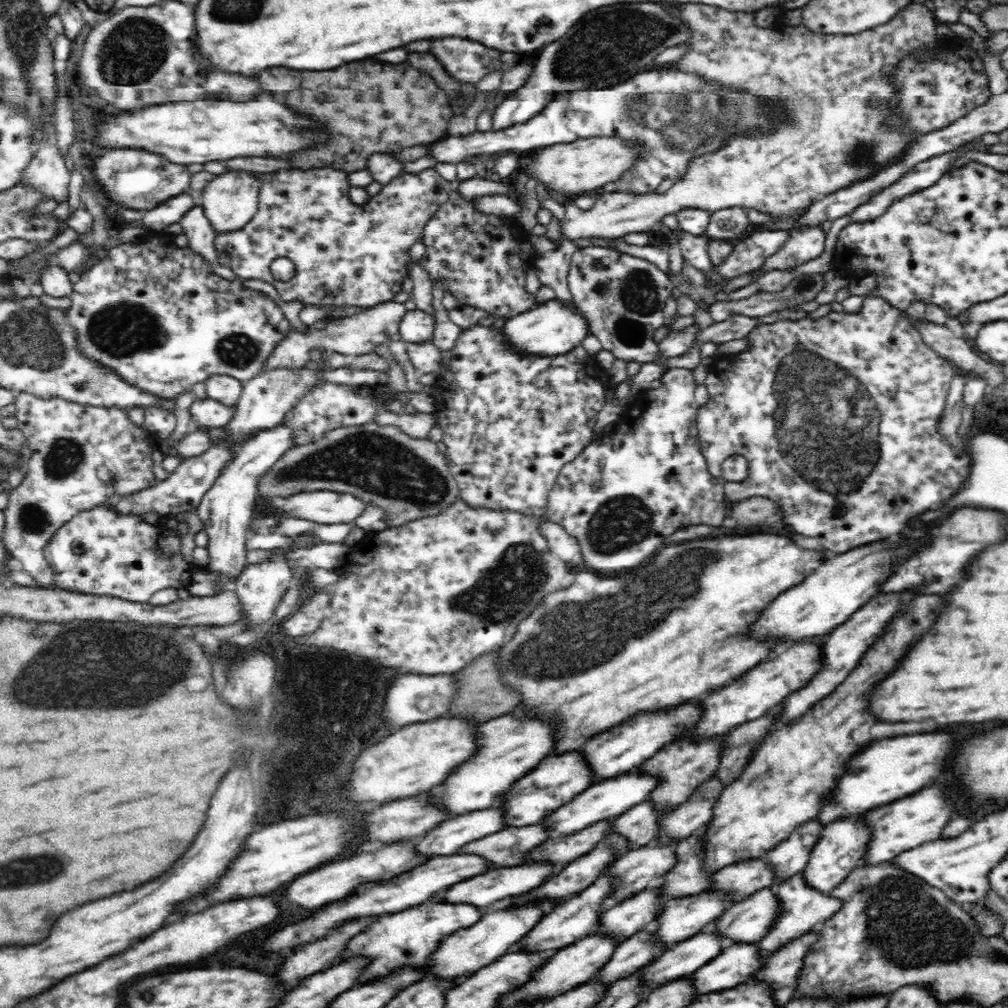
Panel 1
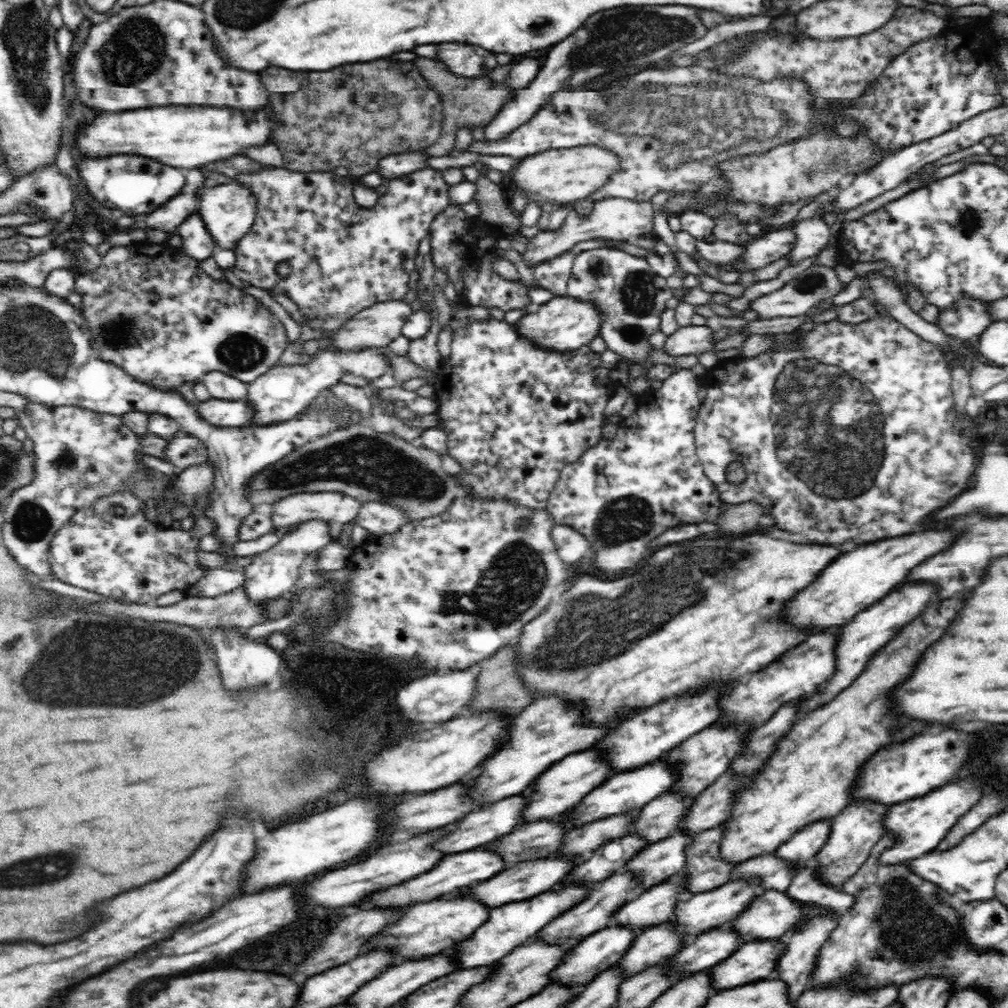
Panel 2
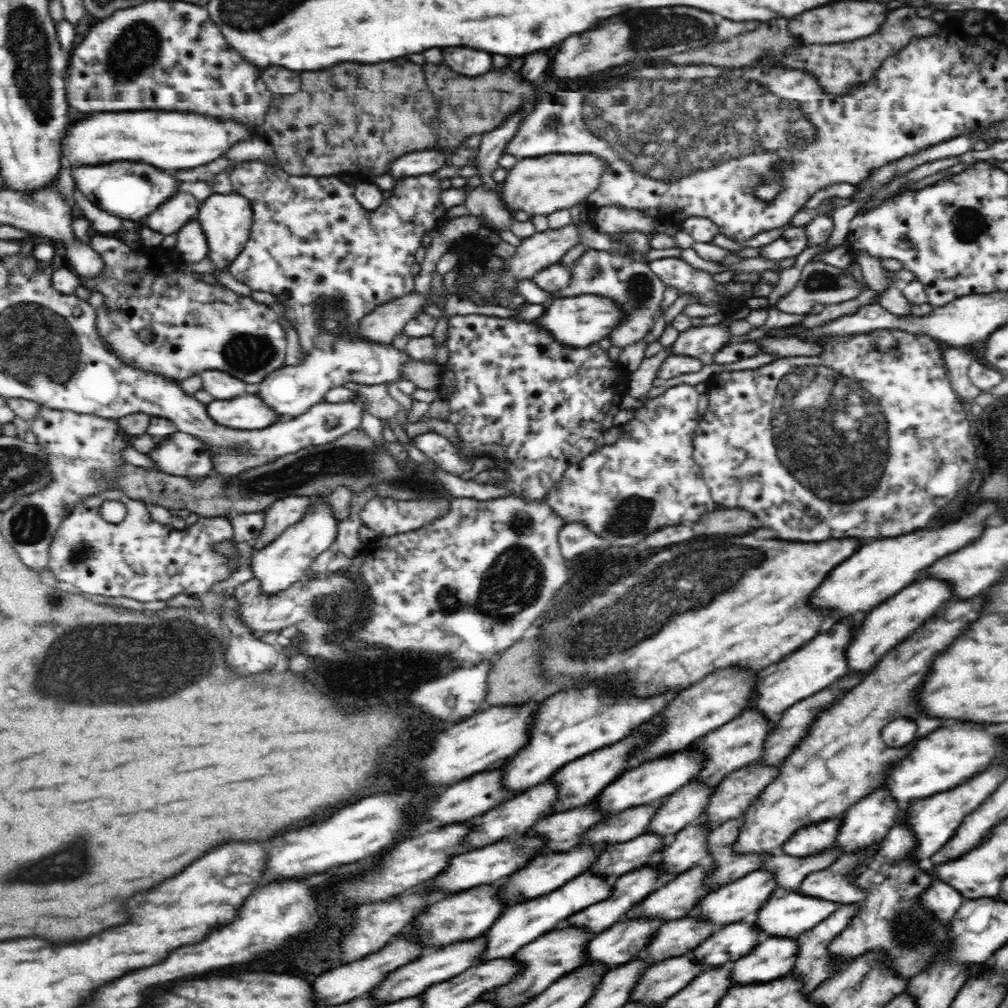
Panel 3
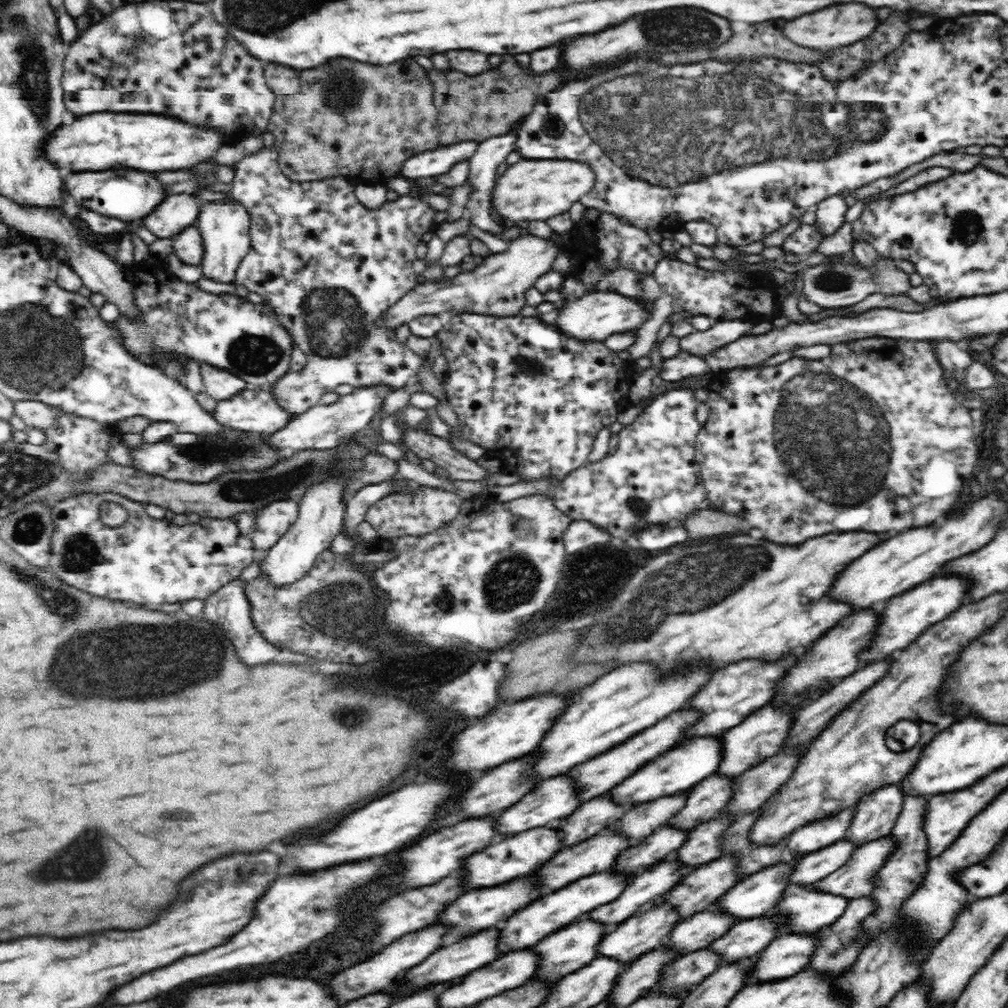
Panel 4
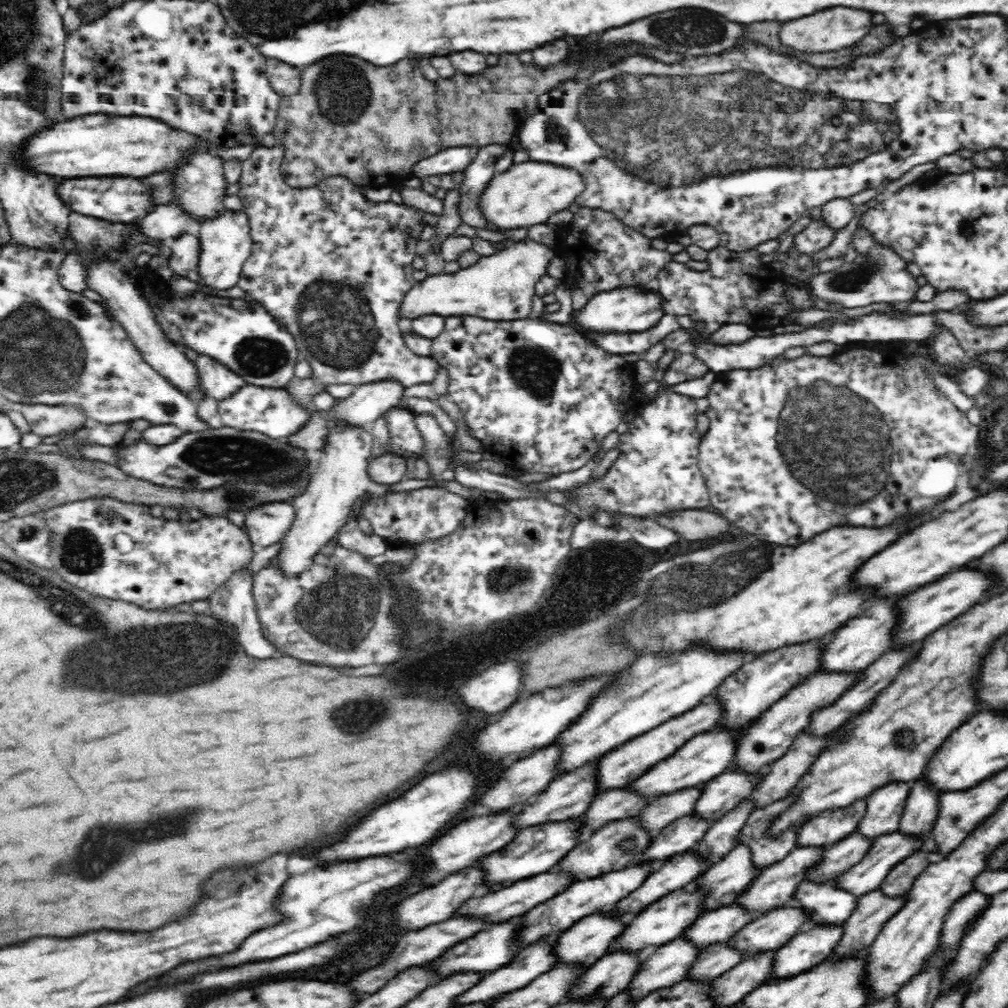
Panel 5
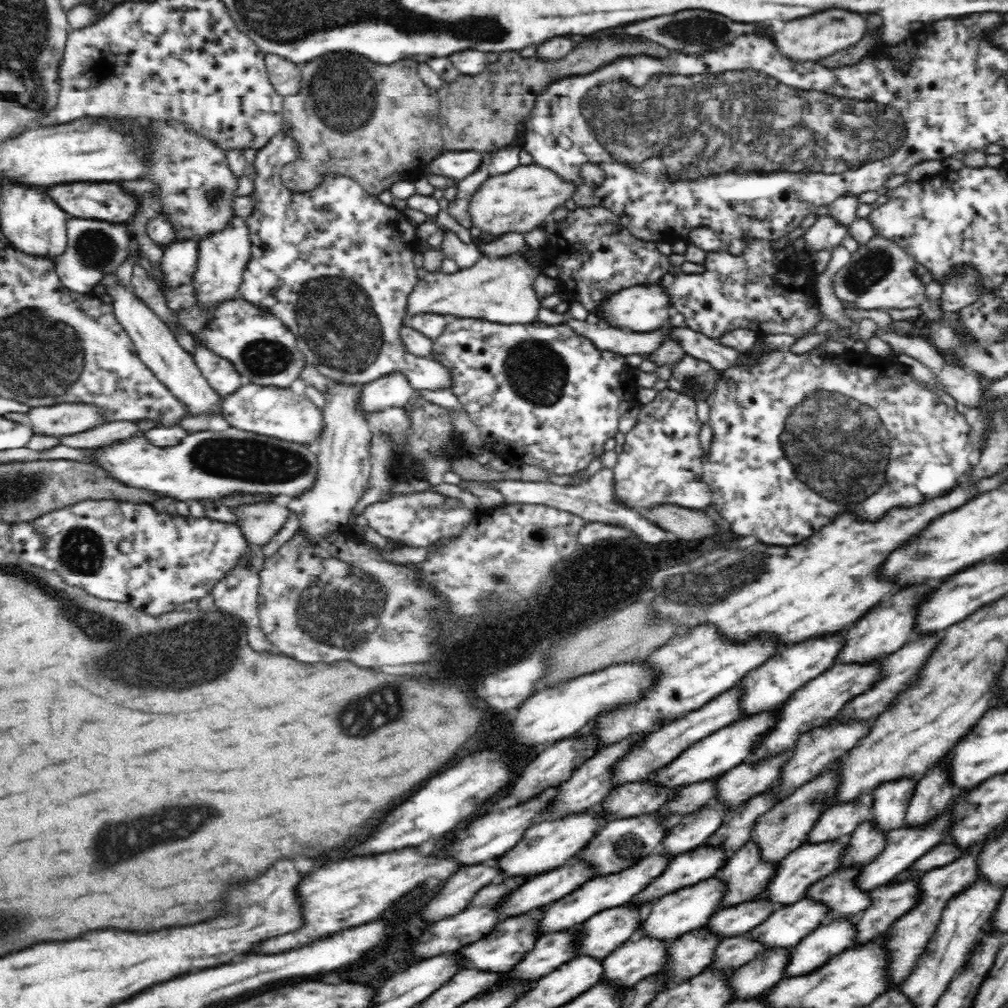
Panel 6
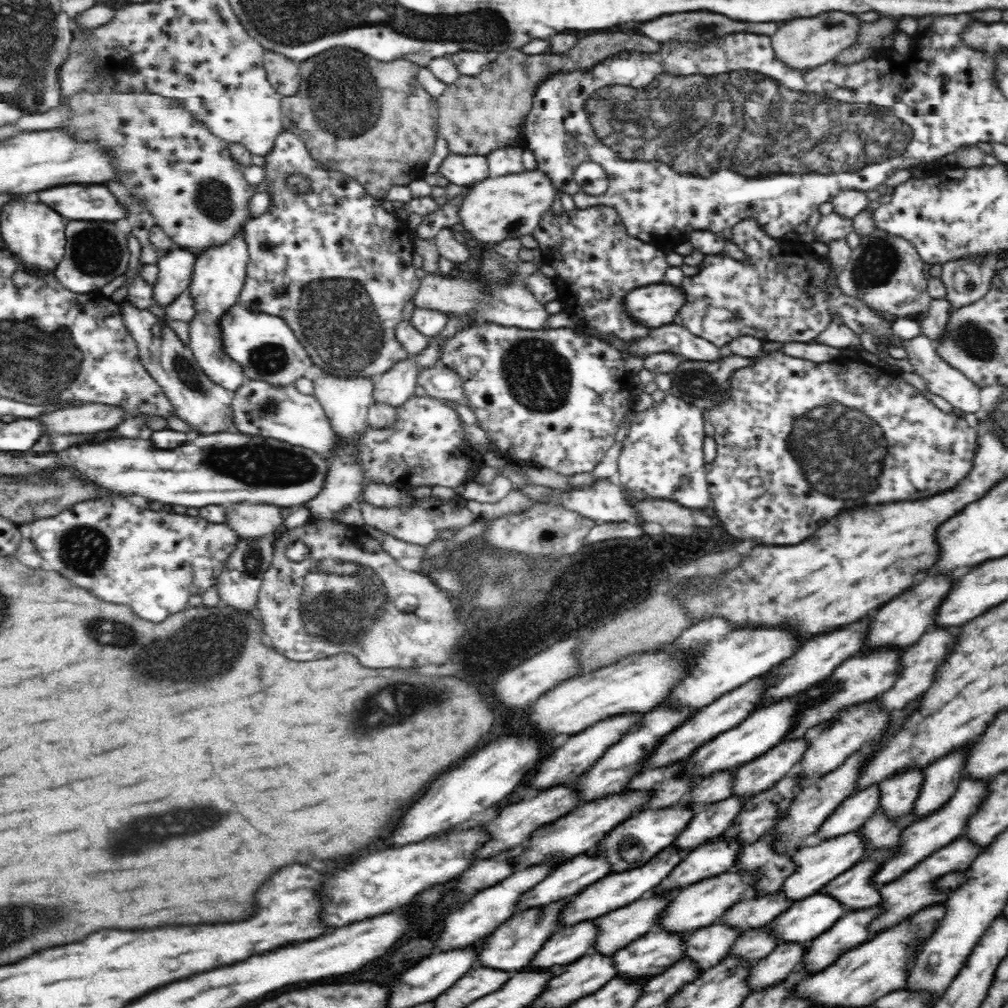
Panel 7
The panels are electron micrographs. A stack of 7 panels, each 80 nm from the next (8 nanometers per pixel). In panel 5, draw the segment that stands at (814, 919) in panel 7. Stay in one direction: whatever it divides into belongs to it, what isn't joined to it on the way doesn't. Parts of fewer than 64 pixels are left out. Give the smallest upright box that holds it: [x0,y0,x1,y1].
[731,906,810,955]

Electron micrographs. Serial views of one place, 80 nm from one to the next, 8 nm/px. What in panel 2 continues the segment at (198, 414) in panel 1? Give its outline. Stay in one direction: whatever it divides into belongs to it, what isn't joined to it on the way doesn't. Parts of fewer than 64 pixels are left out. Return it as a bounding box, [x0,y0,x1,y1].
[196,399,252,428]

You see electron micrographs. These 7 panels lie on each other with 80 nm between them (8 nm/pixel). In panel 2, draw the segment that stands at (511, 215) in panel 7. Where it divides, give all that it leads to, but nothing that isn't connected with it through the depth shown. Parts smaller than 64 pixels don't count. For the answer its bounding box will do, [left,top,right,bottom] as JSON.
[512,145,620,210]

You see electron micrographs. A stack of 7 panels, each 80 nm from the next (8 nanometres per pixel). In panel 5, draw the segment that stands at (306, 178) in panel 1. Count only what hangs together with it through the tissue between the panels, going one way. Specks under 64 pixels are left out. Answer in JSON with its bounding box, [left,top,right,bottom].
[234,139,441,411]

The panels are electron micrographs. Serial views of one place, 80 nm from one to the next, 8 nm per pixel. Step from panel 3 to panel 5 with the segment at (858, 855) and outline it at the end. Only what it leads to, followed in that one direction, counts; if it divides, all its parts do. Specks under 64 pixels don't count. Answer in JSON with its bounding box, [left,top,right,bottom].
[834,830,928,897]

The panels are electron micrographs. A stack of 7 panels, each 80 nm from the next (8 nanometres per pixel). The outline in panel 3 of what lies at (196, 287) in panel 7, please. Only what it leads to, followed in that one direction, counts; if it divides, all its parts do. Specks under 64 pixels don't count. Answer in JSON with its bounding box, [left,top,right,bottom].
[196,193,253,400]

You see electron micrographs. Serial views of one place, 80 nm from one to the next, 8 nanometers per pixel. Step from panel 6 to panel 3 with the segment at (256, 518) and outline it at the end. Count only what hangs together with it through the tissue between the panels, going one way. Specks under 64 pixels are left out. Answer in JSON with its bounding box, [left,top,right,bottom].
[253,496,310,550]

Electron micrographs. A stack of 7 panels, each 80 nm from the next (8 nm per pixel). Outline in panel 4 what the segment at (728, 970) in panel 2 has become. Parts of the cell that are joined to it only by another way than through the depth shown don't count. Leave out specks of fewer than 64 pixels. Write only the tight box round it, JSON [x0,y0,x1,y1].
[754,933,816,982]

